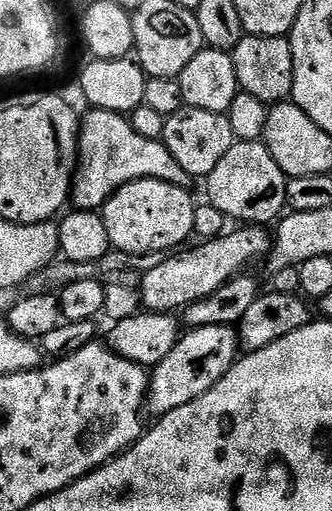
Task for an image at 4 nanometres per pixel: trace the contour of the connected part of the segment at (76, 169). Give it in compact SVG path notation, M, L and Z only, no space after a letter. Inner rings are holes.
M90 109L87 114L80 121L78 152L72 169L72 201L77 208L101 210L103 203L116 190L140 179L160 179L164 183L179 185L181 189L191 188L191 177L176 159L172 159L161 141L136 135L123 114L103 109Z

